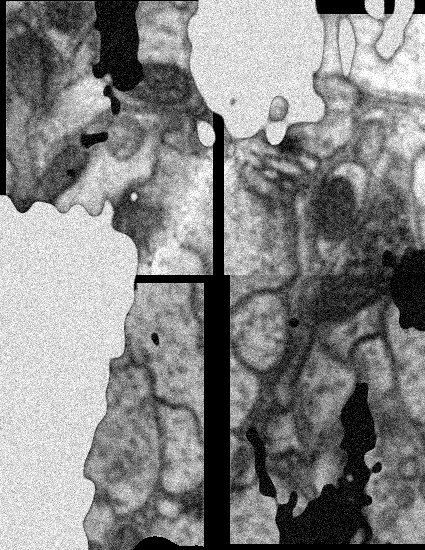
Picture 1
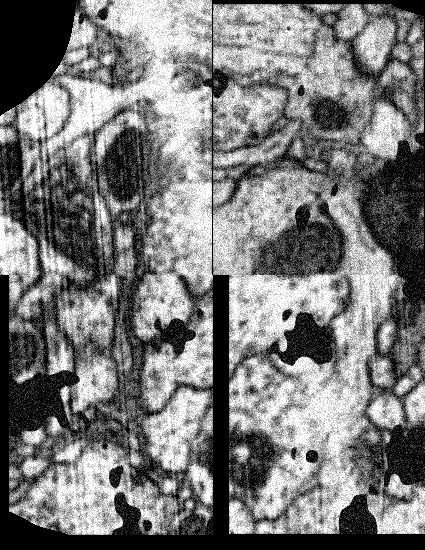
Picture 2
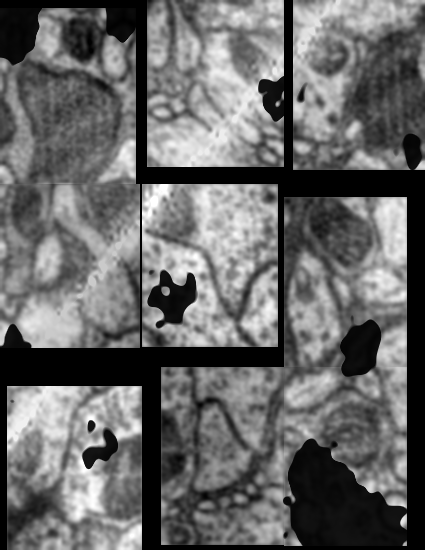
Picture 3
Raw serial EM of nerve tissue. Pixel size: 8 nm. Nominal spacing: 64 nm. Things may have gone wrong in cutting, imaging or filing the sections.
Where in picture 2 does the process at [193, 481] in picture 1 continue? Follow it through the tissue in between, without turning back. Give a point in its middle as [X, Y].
[170, 433]

